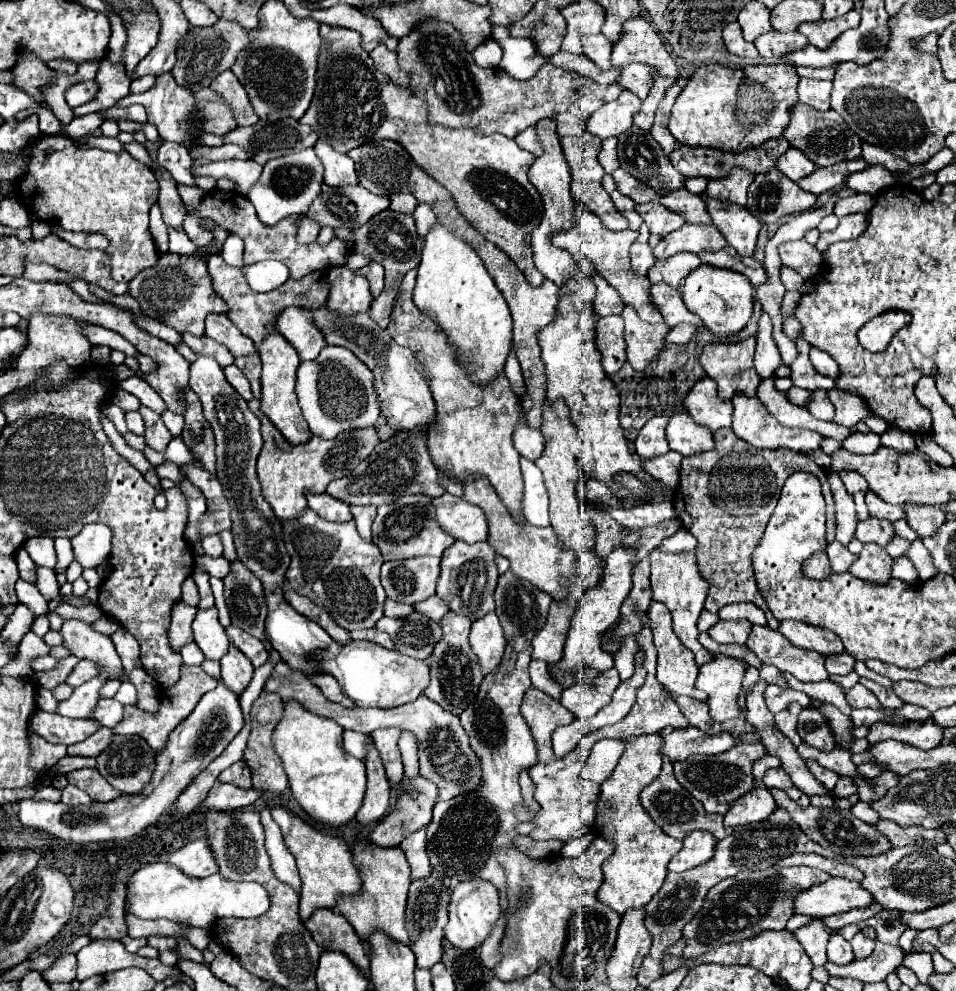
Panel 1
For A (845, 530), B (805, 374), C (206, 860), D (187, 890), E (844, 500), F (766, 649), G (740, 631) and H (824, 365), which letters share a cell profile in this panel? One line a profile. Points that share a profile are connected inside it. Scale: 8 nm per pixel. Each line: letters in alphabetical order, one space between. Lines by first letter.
A E
B
C
D
F
G
H

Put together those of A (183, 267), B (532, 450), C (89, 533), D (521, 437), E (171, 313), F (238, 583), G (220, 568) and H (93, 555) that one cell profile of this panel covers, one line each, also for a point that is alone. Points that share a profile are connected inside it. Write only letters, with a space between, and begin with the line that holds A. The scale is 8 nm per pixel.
A E
B D
C H
F
G

